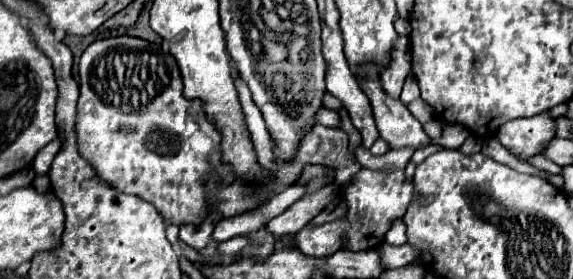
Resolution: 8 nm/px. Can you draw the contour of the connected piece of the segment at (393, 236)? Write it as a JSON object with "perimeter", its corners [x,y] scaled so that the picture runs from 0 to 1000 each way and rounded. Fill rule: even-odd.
{"perimeter":[[[691,789],[691,803],[684,803],[684,817],[674,832],[674,867],[684,882],[709,875],[709,817],[702,789]]]}

